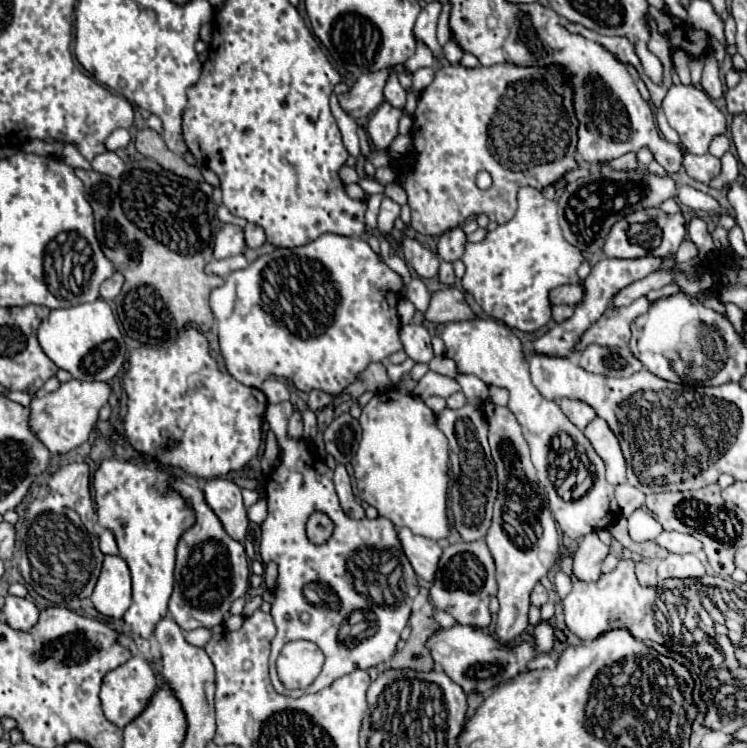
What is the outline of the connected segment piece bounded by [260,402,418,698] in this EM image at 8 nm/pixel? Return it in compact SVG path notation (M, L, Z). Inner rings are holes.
M290 402L268 404L266 408L266 420L270 428L274 430L282 452L280 452L280 466L270 474L268 484L266 484L268 518L262 522L262 528L260 528L262 530L260 556L262 560L274 560L278 564L278 582L276 582L274 602L272 602L272 618L278 632L272 640L270 680L278 694L298 698L298 696L314 694L326 688L336 678L354 672L354 668L368 670L370 666L376 666L378 662L392 658L394 648L400 642L400 632L404 630L410 616L410 600L418 594L418 584L416 584L416 574L410 562L402 554L394 524L382 516L378 516L376 520L348 518L342 512L342 506L338 502L334 482L332 482L332 470L322 460L318 460L321 458L312 454L310 446L304 440L296 442L286 436L286 424L292 412L294 408ZM312 512L324 512L334 522L334 532L330 540L324 542L322 546L316 546L306 538L306 518ZM292 640L314 640L318 648L326 654L324 670L314 680L314 684L304 690L286 690L276 671L276 661L280 650L284 648L284 644Z

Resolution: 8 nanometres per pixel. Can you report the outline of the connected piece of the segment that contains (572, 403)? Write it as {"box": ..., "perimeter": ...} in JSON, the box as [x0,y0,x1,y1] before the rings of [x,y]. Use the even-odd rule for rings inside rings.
{"box":[560,398,596,428],"perimeter":[[[562,398],[562,400],[560,400],[560,408],[562,408],[562,412],[564,412],[578,428],[586,428],[586,426],[596,418],[594,408],[588,406],[586,402],[582,402],[582,400]]]}

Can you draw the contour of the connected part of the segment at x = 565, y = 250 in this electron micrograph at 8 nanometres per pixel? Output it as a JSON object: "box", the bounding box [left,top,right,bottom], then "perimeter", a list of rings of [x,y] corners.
{"box":[462,186,584,332],"perimeter":[[[522,186],[514,218],[488,232],[482,242],[466,242],[462,262],[466,266],[462,286],[488,316],[502,320],[508,328],[534,332],[550,322],[550,292],[580,280],[576,270],[584,262],[584,256],[564,240],[558,226],[556,202],[546,200],[536,188]]]}

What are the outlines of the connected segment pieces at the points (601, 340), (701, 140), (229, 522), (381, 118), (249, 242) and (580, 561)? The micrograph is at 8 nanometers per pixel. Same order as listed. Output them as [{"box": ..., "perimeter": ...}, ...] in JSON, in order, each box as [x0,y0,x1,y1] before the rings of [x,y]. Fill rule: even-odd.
[{"box":[576,298,646,352],"perimeter":[[[646,298],[634,300],[630,306],[608,306],[608,310],[580,336],[576,344],[576,352],[582,352],[590,344],[614,348],[628,346],[630,342],[630,322],[646,312]]]},{"box":[662,86,726,154],"perimeter":[[[672,86],[662,102],[662,110],[668,118],[668,124],[678,132],[680,142],[692,154],[706,154],[712,138],[726,132],[726,116],[714,106],[714,102],[704,94],[704,90],[694,86]]]},{"box":[204,478,250,542],"perimeter":[[[214,478],[214,480],[206,482],[204,496],[206,496],[208,506],[220,518],[226,532],[234,540],[244,542],[244,538],[248,536],[248,524],[250,522],[248,522],[246,508],[242,502],[242,488],[238,484],[234,484],[232,480]]]},{"box":[368,102,402,152],"perimeter":[[[384,102],[374,116],[368,122],[368,134],[372,140],[372,150],[374,152],[386,152],[394,138],[398,136],[398,120],[400,120],[402,112],[394,110],[388,102]]]},{"box":[244,224,266,248],"perimeter":[[[246,224],[244,238],[246,238],[246,248],[260,248],[266,242],[264,230],[260,226],[254,226],[254,224]]]},{"box":[574,532,610,582],"perimeter":[[[596,532],[586,534],[574,554],[574,574],[578,574],[578,578],[584,582],[594,582],[594,578],[600,576],[602,562],[608,554],[610,546],[600,542]]]}]

